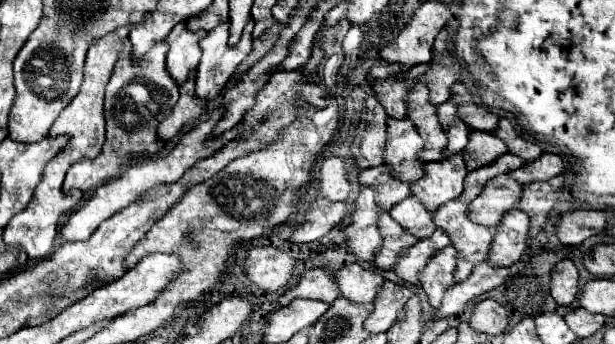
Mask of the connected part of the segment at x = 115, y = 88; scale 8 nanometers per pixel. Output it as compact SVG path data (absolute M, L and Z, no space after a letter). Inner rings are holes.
M126 40L124 50L120 52L120 60L114 66L114 72L106 84L106 100L104 100L104 118L106 118L106 142L102 148L102 154L94 160L82 160L76 162L64 180L64 192L70 190L80 190L80 192L90 192L92 188L98 188L100 184L114 180L116 176L122 174L122 170L126 168L126 164L130 164L136 156L154 156L158 152L162 152L164 144L158 140L156 136L156 128L160 124L160 120L166 120L178 100L178 86L174 84L174 80L166 74L164 70L164 62L166 62L166 52L168 46L164 42L158 42L146 56L144 60L132 64L132 48L130 42ZM130 82L140 82L148 88L154 88L156 96L154 100L158 102L158 112L152 114L148 108L138 106L128 94L126 94L126 86Z

